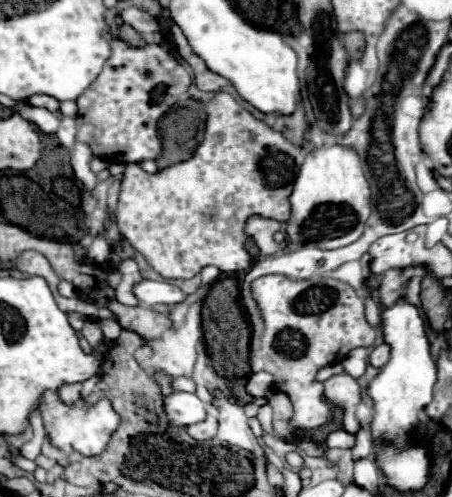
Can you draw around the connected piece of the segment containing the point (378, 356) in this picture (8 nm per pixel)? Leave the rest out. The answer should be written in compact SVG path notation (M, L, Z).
M381 344L377 348L371 350L371 356L369 356L369 364L375 366L375 368L383 368L389 360L389 346L387 344Z

